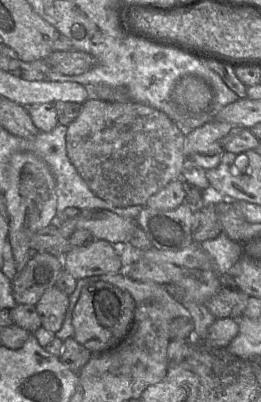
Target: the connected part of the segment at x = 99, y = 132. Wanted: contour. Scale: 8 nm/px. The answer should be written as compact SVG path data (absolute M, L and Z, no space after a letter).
M89 98L83 103L80 114L67 125L66 152L70 162L76 168L81 178L97 197L110 202L117 207L145 206L149 197L157 193L171 181L181 178L183 163L186 160L183 153L184 138L184 133L165 113L148 105L133 101L109 102L98 100L96 98Z

